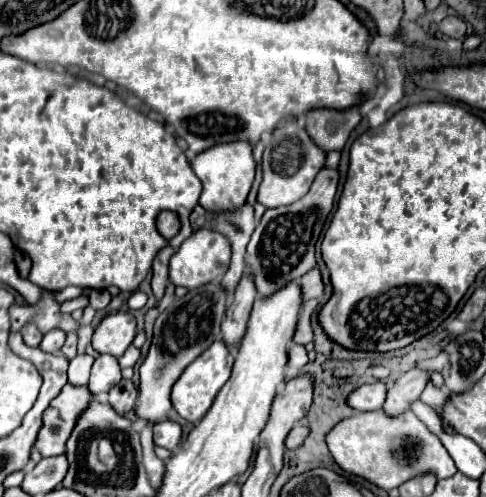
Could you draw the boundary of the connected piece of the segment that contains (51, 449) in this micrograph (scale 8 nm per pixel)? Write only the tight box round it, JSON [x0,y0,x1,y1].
[36,383,90,457]

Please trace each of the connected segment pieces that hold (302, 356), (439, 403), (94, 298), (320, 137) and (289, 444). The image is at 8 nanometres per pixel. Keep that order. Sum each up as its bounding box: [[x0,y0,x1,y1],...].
[[286,345,308,371],[420,383,448,419],[90,291,110,309],[304,107,360,151],[286,425,310,449]]

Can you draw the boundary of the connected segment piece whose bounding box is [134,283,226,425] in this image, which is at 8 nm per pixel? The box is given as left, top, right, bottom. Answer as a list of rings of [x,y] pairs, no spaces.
[[[208,283],[204,287],[188,291],[182,299],[176,299],[166,311],[162,311],[154,323],[154,337],[150,351],[140,365],[140,387],[138,403],[134,407],[136,415],[152,425],[164,421],[170,411],[170,389],[182,371],[202,355],[216,339],[220,339],[220,323],[226,311],[226,293],[218,283]]]

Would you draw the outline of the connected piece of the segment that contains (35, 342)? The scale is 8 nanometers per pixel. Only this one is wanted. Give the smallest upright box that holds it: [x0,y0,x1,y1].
[20,323,42,347]

